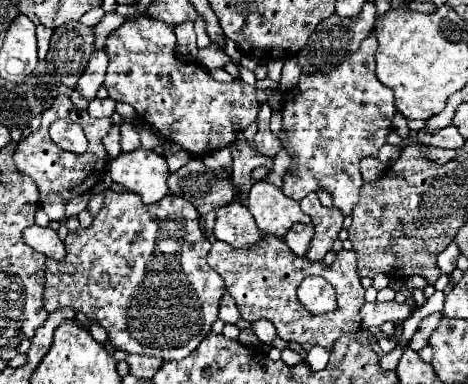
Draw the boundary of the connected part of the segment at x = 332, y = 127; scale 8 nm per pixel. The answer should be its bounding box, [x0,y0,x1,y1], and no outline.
[277,32,395,216]

